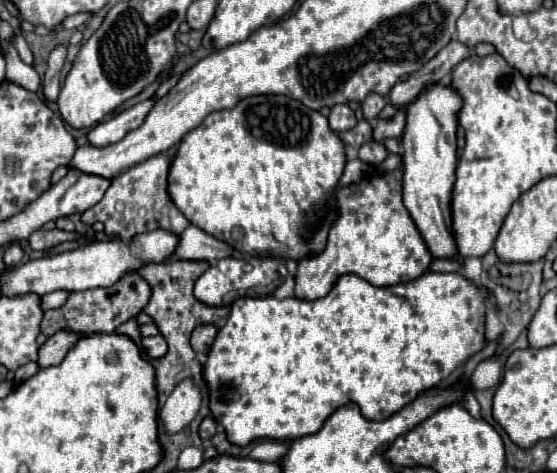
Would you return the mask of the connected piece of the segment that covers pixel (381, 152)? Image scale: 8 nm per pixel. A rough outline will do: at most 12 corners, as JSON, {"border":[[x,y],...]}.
{"border":[[375,140],[359,148],[367,164],[381,164],[389,156],[383,142]]}

